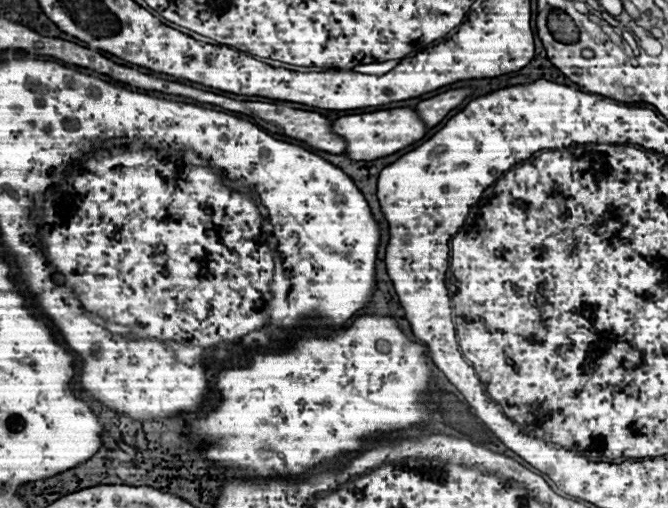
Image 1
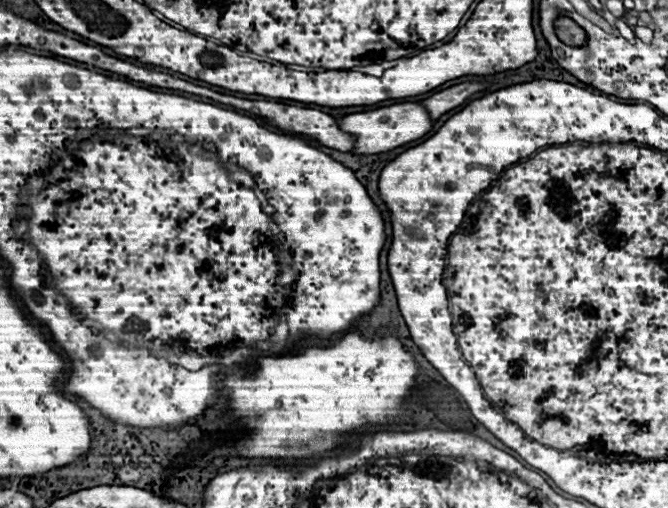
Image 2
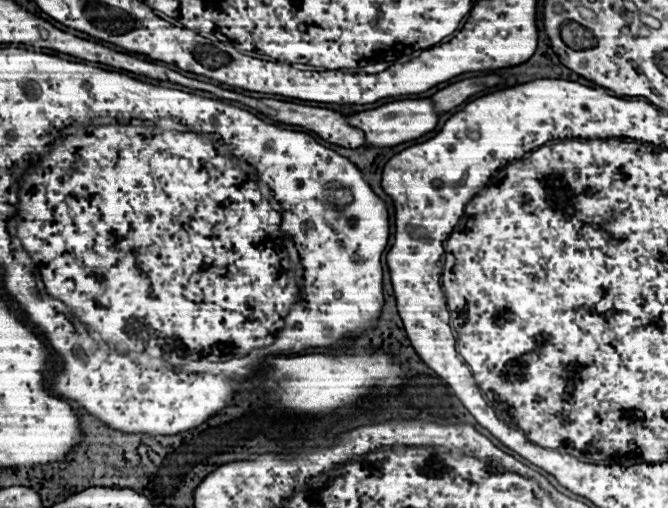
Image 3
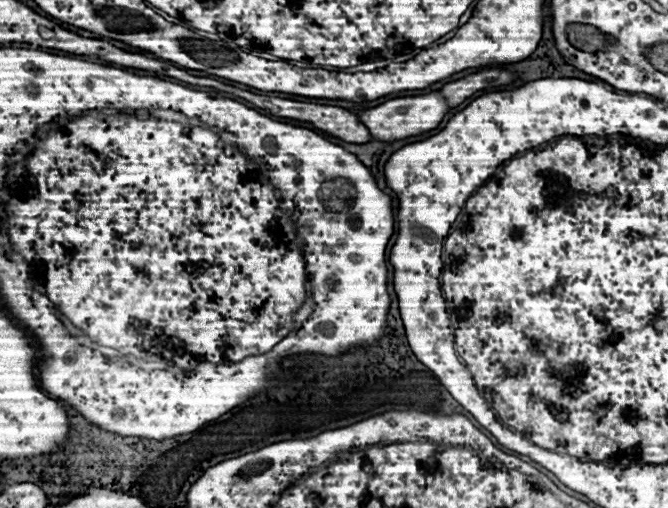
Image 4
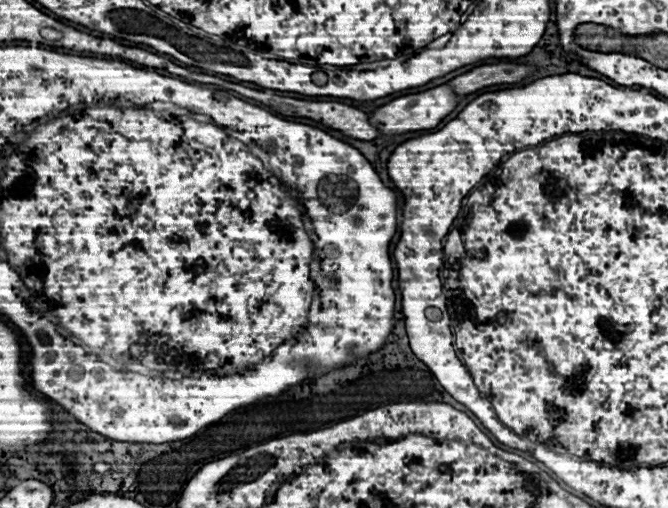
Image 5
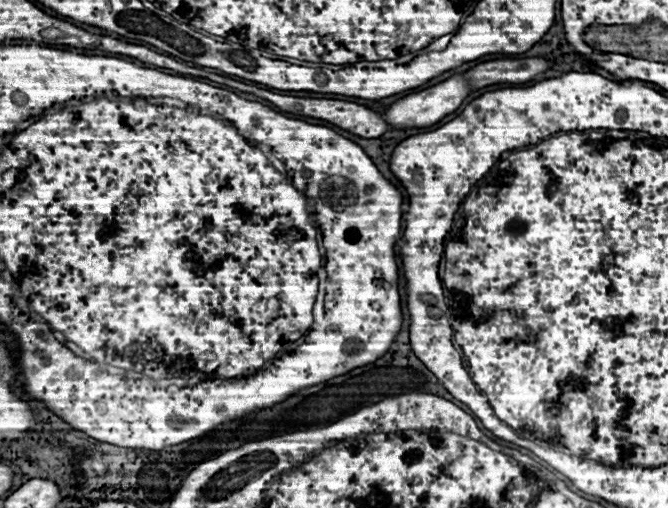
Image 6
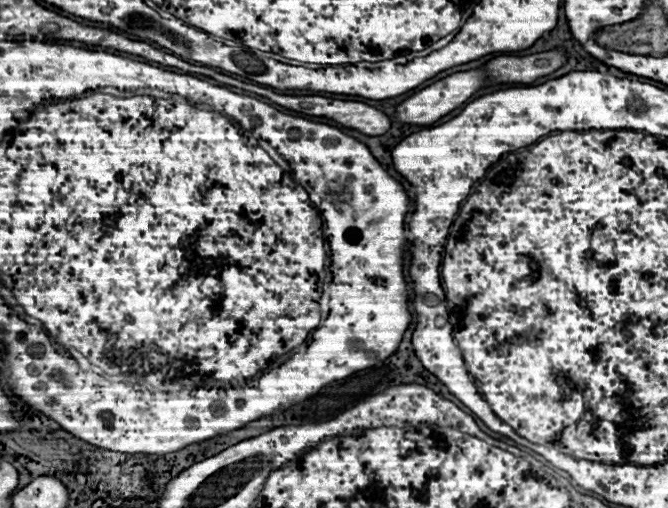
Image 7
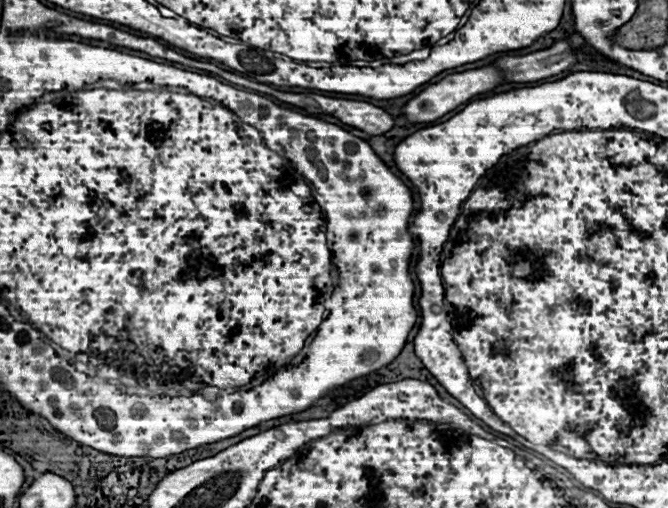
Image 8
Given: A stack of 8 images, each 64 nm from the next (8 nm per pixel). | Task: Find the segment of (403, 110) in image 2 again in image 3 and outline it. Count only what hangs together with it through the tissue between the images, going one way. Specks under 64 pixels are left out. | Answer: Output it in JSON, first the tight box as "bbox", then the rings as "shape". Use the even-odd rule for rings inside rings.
{"bbox":[348,98,438,148],"shape":[[[430,98],[398,100],[398,102],[390,102],[380,108],[374,108],[374,110],[352,114],[352,116],[348,116],[348,124],[352,128],[360,128],[364,132],[364,146],[368,146],[368,148],[388,148],[390,146],[392,148],[396,144],[416,140],[416,138],[424,136],[426,132],[434,130],[438,124],[438,114],[434,112]]]}

